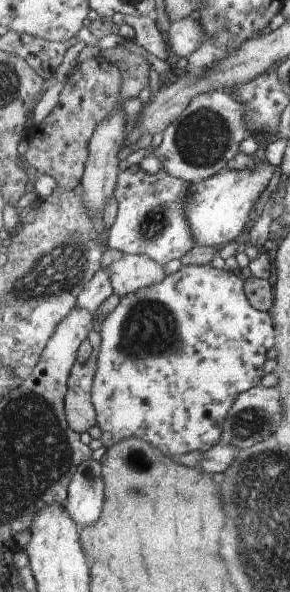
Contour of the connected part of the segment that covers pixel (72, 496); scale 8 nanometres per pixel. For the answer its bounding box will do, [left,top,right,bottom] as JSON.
[66,461,106,529]

